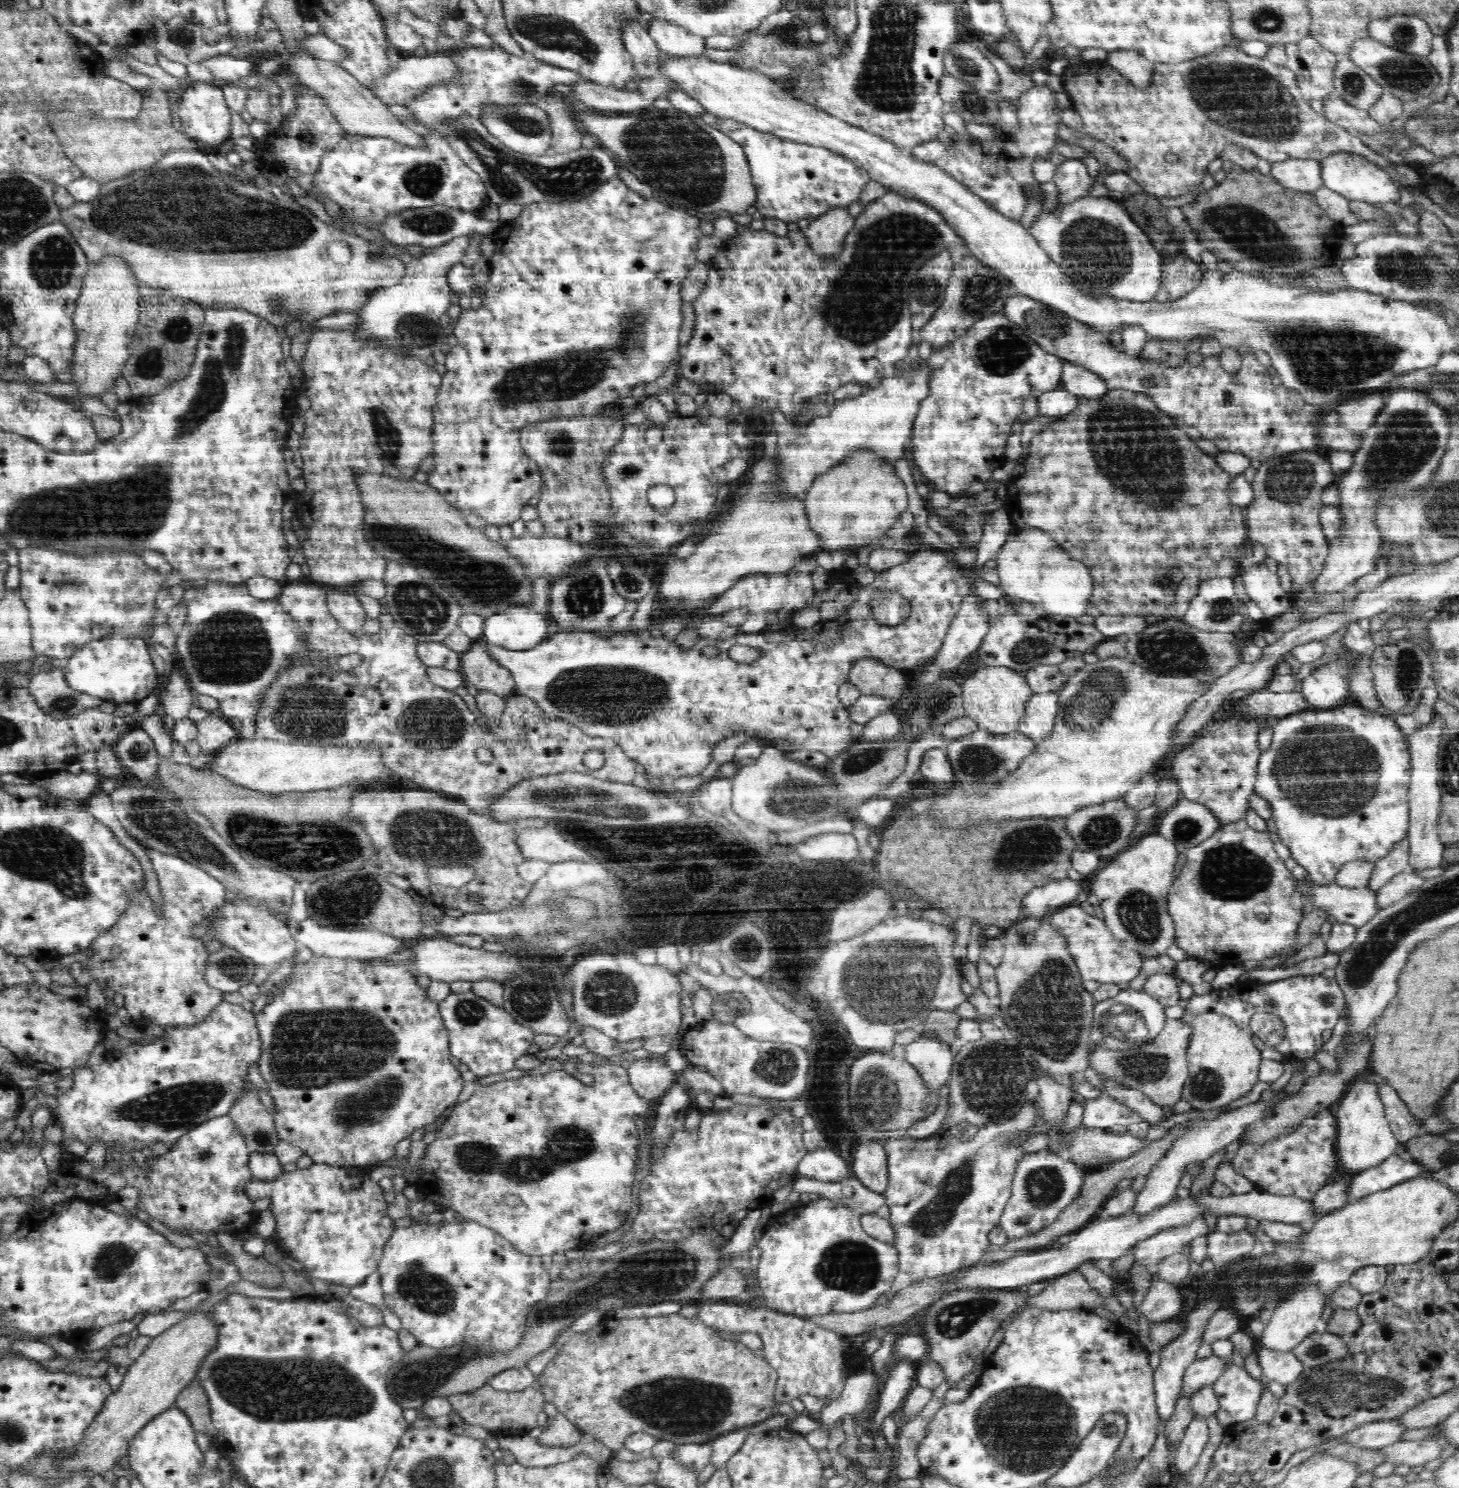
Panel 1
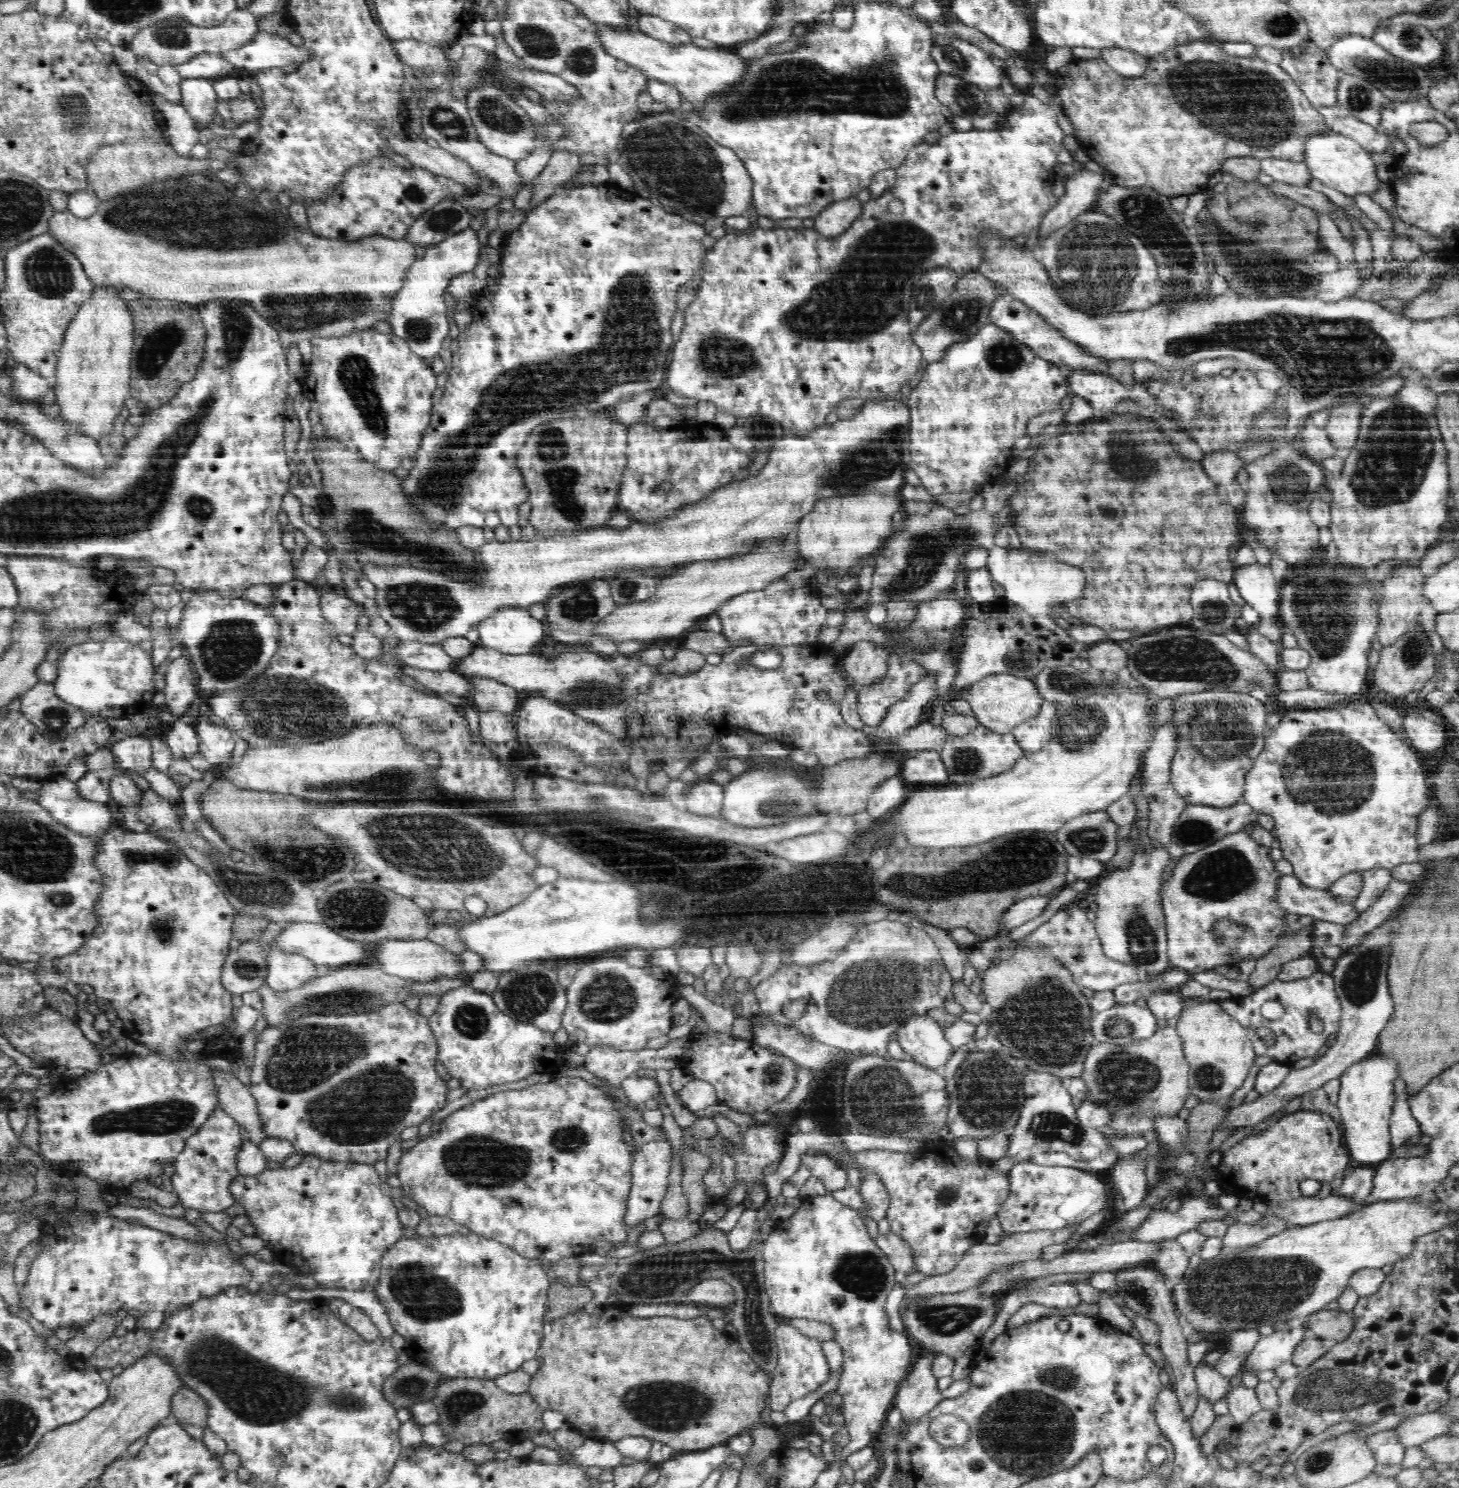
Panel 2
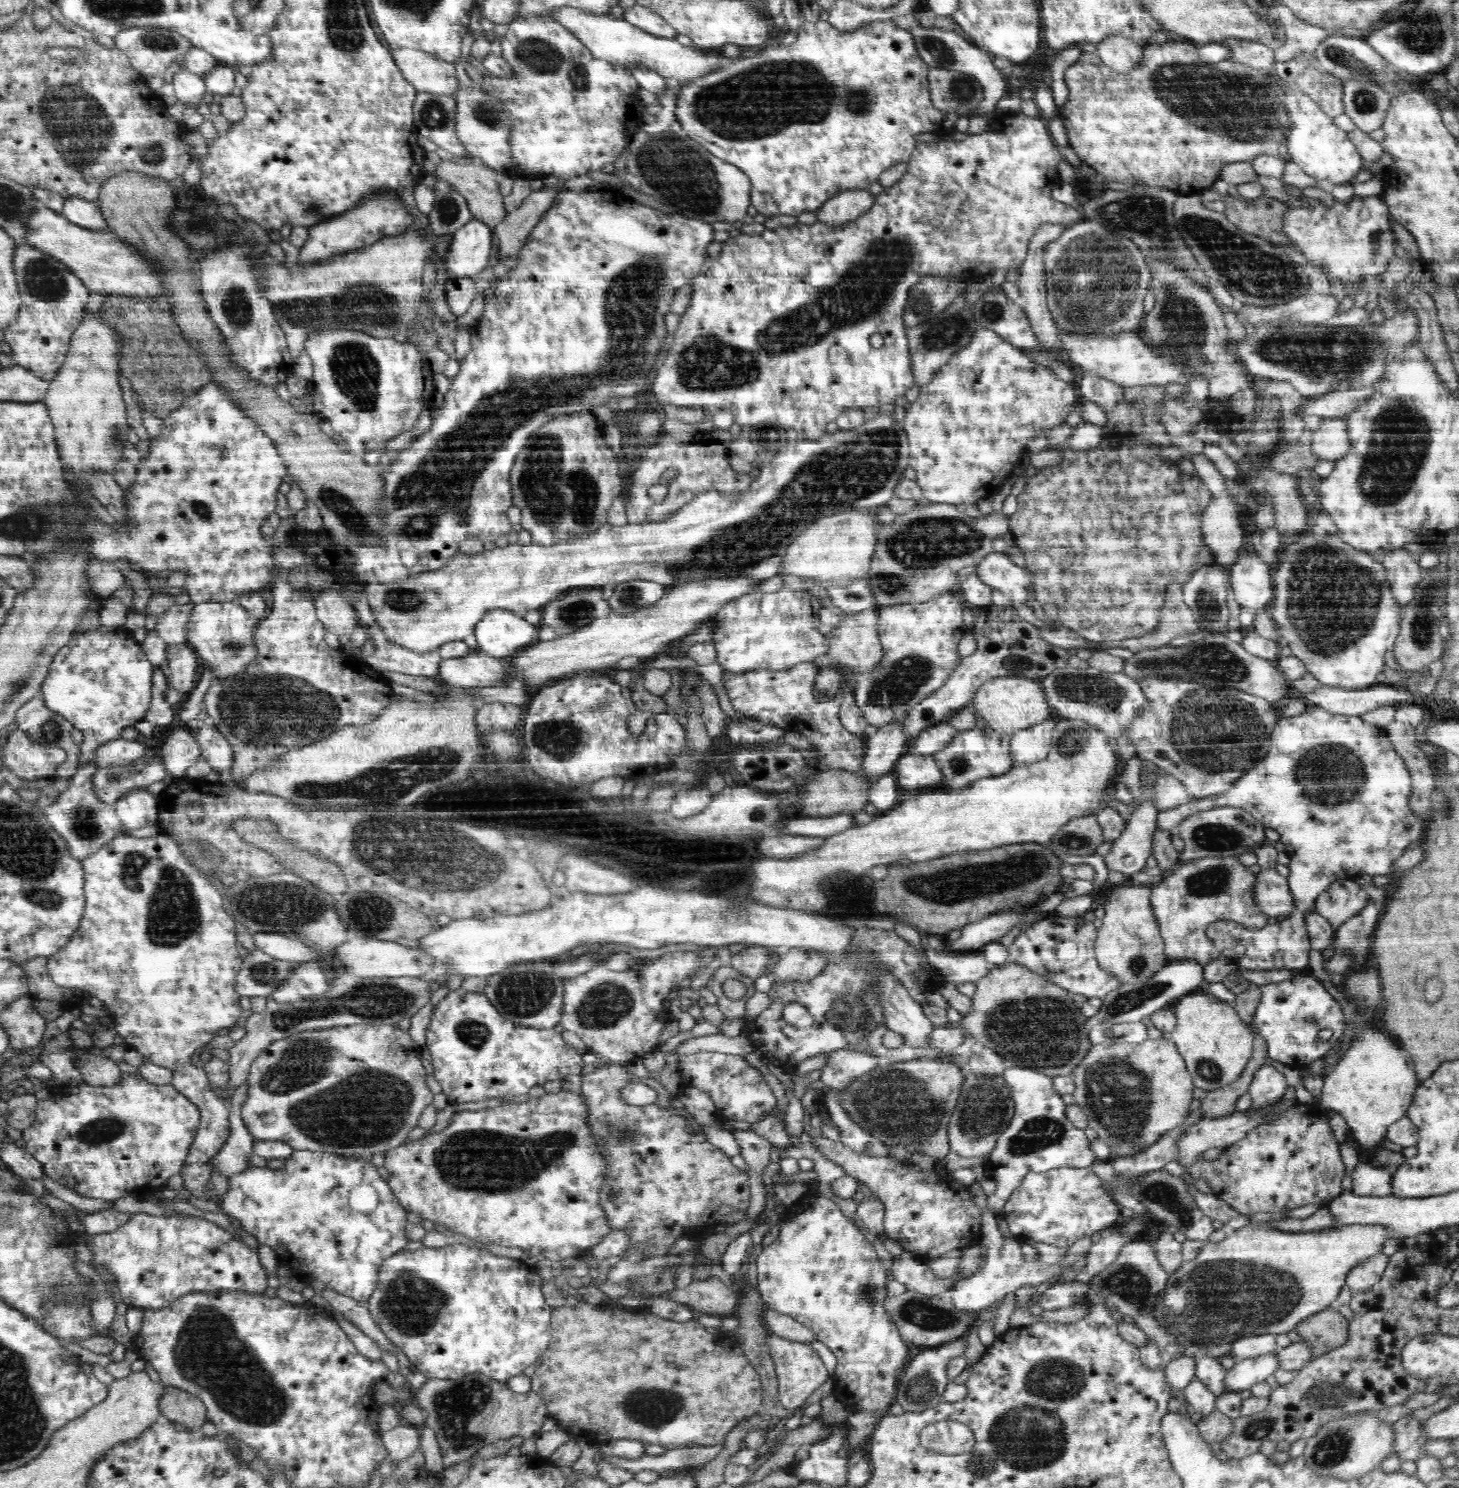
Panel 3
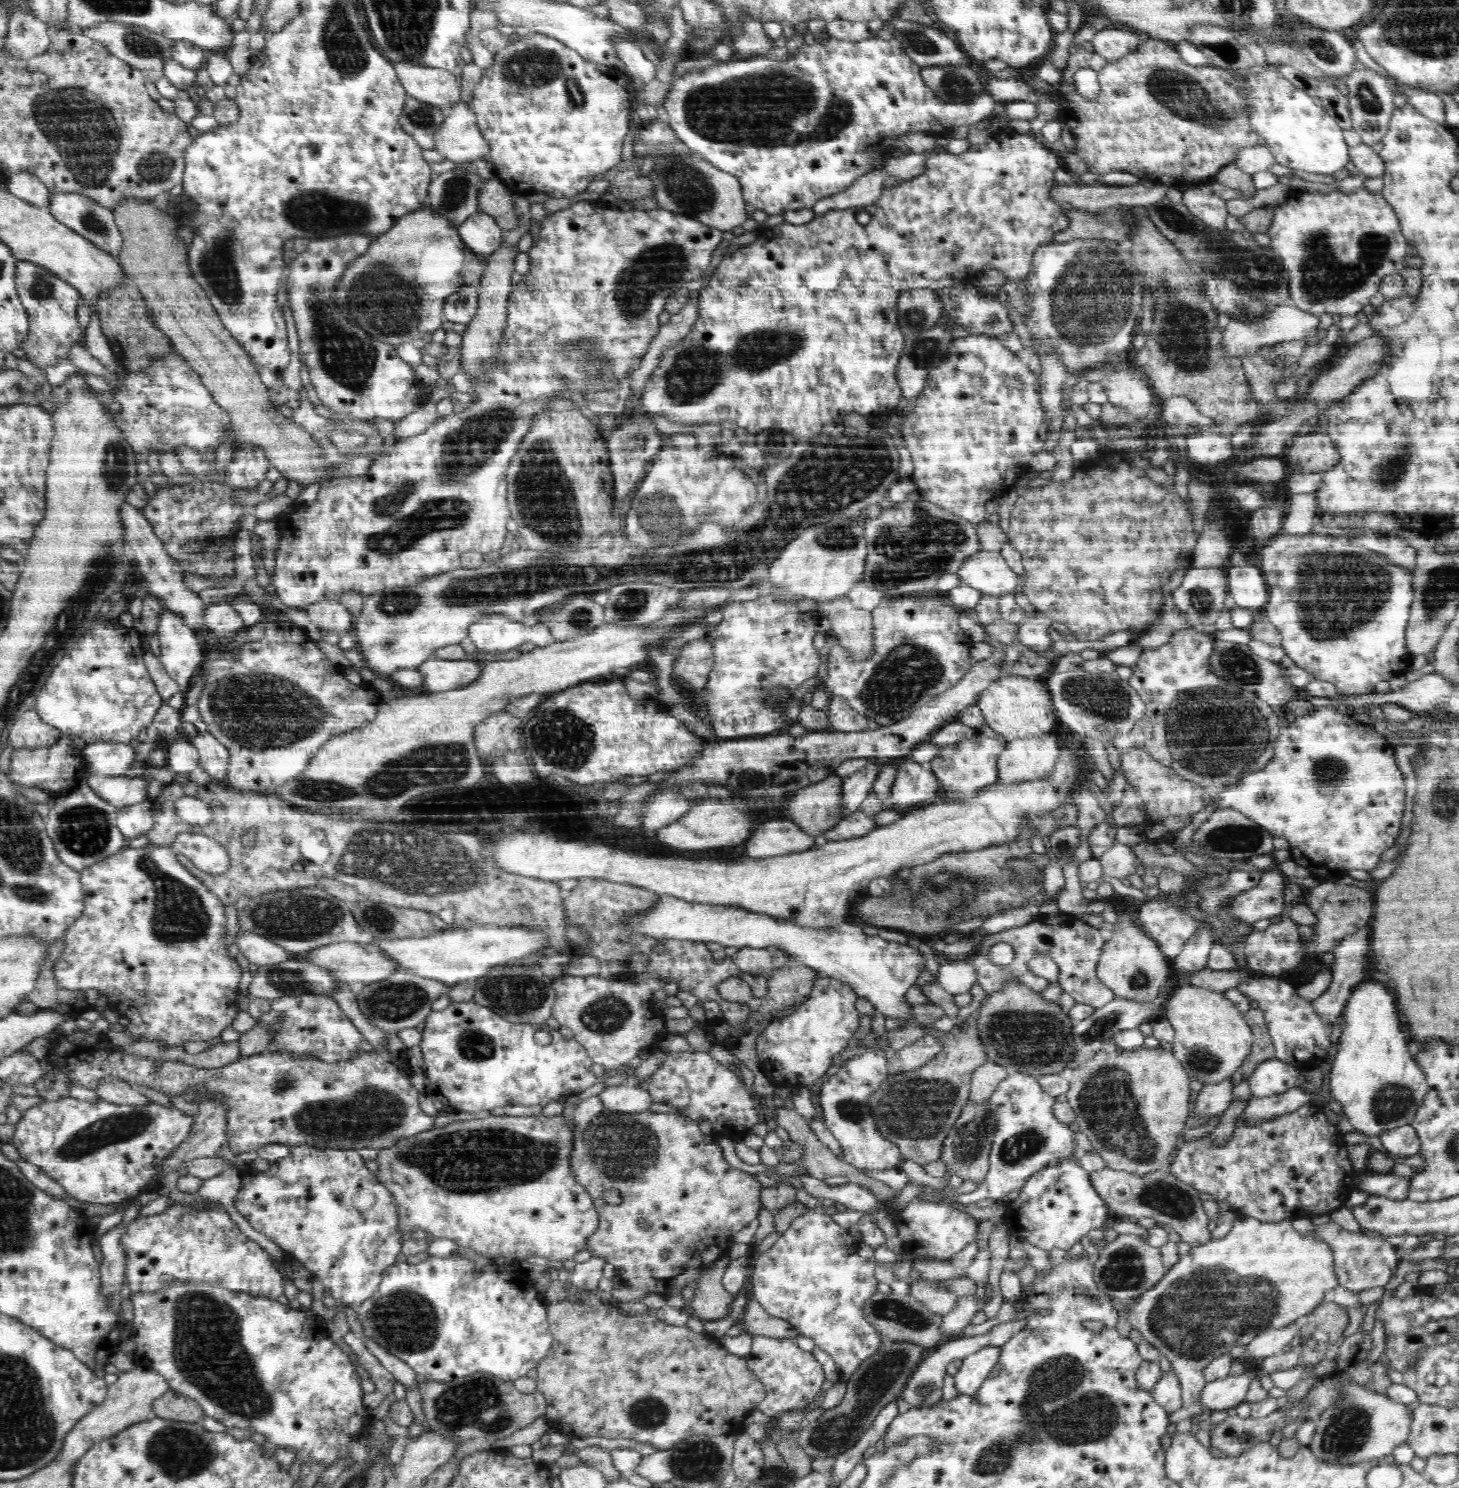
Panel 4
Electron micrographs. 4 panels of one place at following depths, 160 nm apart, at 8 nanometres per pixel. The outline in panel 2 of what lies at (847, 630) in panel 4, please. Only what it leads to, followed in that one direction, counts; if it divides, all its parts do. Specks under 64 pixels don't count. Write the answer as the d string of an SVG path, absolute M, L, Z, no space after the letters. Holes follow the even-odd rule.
M856 642L846 652L843 668L857 687L868 686L886 676L891 651L874 642Z

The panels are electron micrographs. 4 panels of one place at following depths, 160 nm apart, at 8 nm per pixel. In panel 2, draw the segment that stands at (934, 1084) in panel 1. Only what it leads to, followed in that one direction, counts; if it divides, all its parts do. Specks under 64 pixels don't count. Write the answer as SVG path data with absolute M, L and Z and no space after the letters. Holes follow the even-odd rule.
M927 1015L908 1018L902 1024L902 1028L896 1032L896 1036L900 1047L906 1052L907 1057L930 1070L941 1071L955 1051L946 1040L944 1030Z

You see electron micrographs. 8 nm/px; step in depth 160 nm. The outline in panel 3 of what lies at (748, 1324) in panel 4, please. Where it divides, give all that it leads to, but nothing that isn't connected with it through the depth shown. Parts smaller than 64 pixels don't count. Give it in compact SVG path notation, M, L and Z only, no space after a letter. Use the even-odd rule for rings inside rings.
M767 1309L763 1314L763 1321L765 1327L772 1334L782 1338L803 1343L810 1343L812 1340L815 1340L815 1334L809 1328L806 1328L806 1326L800 1324L797 1320L794 1320L794 1317L787 1314Z

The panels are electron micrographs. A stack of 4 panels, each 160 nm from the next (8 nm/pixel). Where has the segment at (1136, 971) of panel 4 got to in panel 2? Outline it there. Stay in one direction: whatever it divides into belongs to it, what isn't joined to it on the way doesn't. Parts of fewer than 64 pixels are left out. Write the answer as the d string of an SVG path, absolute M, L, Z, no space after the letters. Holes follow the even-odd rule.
M1157 842L1152 845L1150 854L1145 854L1141 845L1129 867L1112 871L1099 880L1093 890L1098 904L1093 920L1104 956L1129 964L1142 975L1162 973L1171 966L1167 957L1166 919L1159 892L1164 882L1162 876L1172 858L1166 847Z

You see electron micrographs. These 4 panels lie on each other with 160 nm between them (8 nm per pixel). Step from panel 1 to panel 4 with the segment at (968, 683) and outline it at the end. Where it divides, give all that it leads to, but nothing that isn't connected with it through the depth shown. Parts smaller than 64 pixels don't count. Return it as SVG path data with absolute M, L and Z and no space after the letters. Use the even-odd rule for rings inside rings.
M1002 675L981 692L976 704L985 718L985 723L1007 743L1016 738L1038 736L1060 728L1050 691L1037 678Z

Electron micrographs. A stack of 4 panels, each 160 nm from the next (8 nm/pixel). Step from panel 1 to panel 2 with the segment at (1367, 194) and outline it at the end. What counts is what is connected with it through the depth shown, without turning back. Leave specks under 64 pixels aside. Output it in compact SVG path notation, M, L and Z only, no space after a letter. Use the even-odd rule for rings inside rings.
M1333 129L1318 131L1307 136L1303 144L1304 164L1310 175L1334 190L1354 197L1377 191L1380 179L1377 177L1376 166L1370 158L1370 152L1362 148L1355 140L1336 132Z

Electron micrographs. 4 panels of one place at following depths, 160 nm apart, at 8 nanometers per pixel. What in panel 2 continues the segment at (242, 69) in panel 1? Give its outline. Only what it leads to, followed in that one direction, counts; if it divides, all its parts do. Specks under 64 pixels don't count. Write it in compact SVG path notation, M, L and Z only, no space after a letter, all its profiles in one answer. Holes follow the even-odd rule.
M204 52L194 56L184 64L176 65L180 77L213 79L228 77L236 69L232 63L226 61L221 55Z

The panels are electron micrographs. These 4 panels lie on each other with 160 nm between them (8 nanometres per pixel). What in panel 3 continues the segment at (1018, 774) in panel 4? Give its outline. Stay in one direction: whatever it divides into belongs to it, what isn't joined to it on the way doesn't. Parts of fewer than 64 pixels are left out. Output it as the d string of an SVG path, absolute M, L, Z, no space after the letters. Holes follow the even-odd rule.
M1053 716L1030 728L1014 731L1010 741L1010 756L1014 765L1040 762L1048 756L1052 746L1052 733L1058 718Z

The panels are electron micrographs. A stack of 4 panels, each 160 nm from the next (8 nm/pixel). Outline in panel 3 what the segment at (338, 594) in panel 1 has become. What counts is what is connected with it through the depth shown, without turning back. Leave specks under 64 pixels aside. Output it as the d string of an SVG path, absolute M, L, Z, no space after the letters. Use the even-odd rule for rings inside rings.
M326 589L317 593L314 598L318 620L334 634L350 634L360 624L357 611L342 597L340 591Z

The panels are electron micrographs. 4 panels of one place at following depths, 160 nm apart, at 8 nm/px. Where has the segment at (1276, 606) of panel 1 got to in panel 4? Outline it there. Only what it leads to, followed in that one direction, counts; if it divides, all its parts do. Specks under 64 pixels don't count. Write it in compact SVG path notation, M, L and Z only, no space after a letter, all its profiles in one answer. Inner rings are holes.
M1234 566L1234 568L1225 567L1228 578L1229 591L1240 608L1261 612L1262 608L1268 602L1269 592L1264 584L1262 571L1256 566Z

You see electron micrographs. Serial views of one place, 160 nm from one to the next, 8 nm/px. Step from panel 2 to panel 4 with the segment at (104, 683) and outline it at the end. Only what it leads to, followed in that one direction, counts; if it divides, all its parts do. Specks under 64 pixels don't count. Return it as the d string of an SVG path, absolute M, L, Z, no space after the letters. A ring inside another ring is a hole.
M117 621L93 624L47 678L34 708L39 717L66 735L83 738L86 744L100 741L129 744L137 739L153 723L163 702L145 665L143 643L142 634L134 626L124 627Z

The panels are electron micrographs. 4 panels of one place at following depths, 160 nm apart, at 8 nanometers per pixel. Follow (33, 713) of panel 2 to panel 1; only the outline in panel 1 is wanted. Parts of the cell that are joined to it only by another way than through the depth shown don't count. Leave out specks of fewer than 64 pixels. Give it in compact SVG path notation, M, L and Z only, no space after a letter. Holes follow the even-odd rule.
M62 670L38 672L30 679L27 688L33 701L46 714L63 714L74 718L88 708L98 708L103 700L78 692L66 684Z

